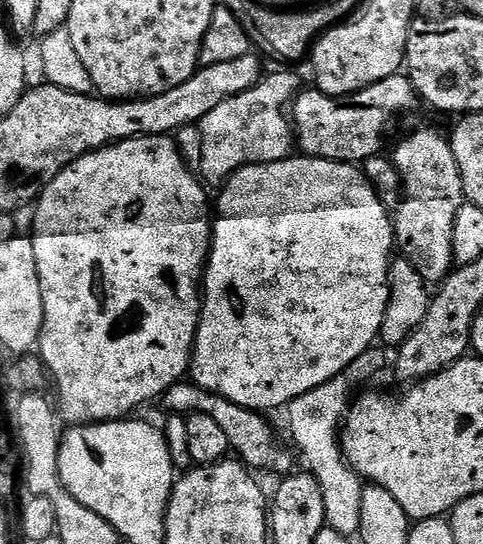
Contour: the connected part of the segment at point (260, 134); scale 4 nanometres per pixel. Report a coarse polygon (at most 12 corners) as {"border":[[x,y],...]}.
{"border":[[264,75],[207,112],[202,183],[295,150],[298,76]]}

